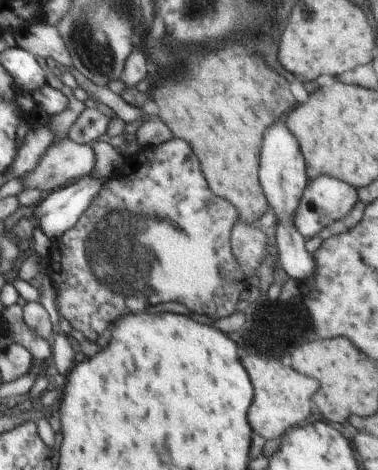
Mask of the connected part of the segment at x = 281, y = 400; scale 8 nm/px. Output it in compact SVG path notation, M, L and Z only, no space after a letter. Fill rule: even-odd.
M247 354L241 358L253 388L253 404L249 408L249 424L255 434L261 434L267 440L279 439L293 426L301 426L311 414L311 398L319 391L320 383L315 378L303 376L293 368L281 364L279 360Z

